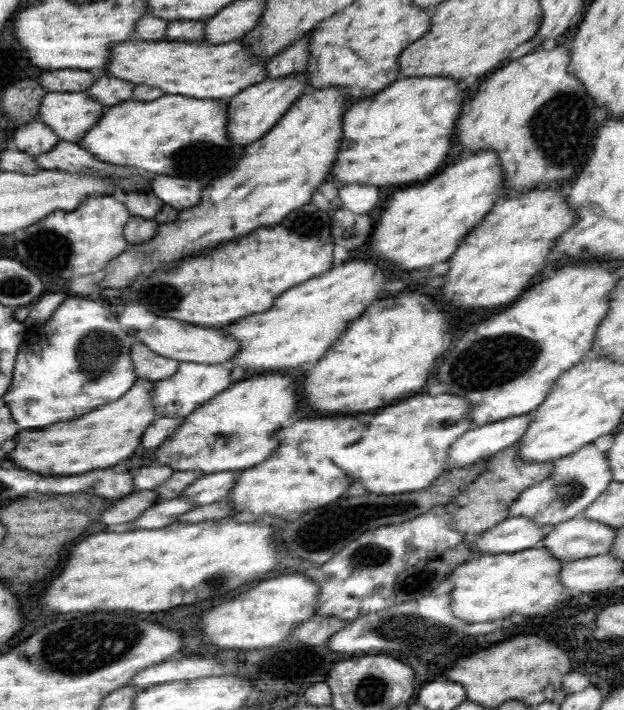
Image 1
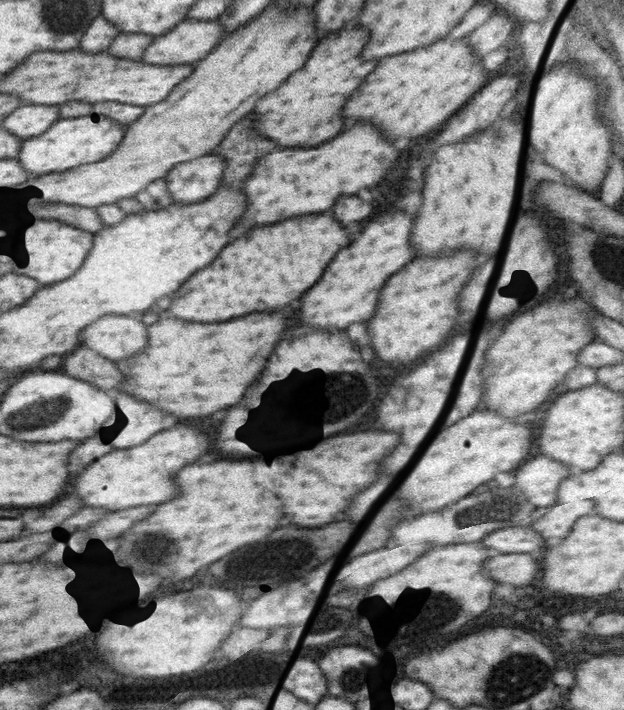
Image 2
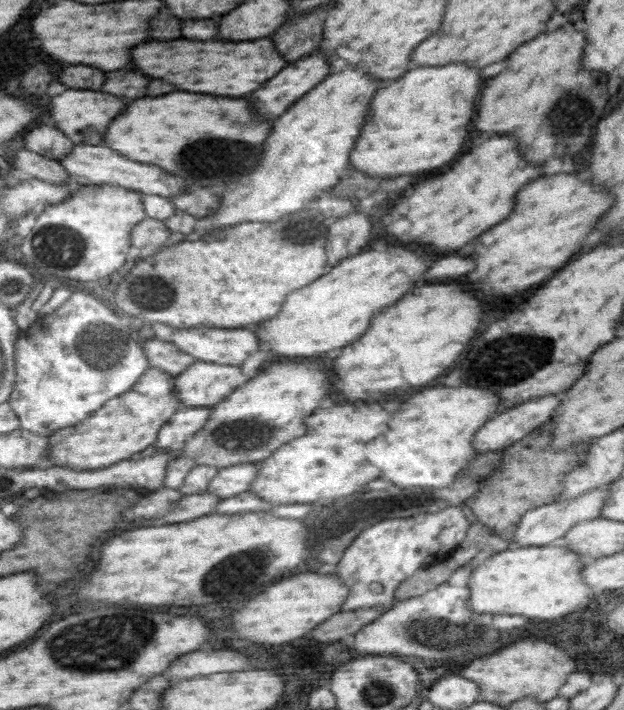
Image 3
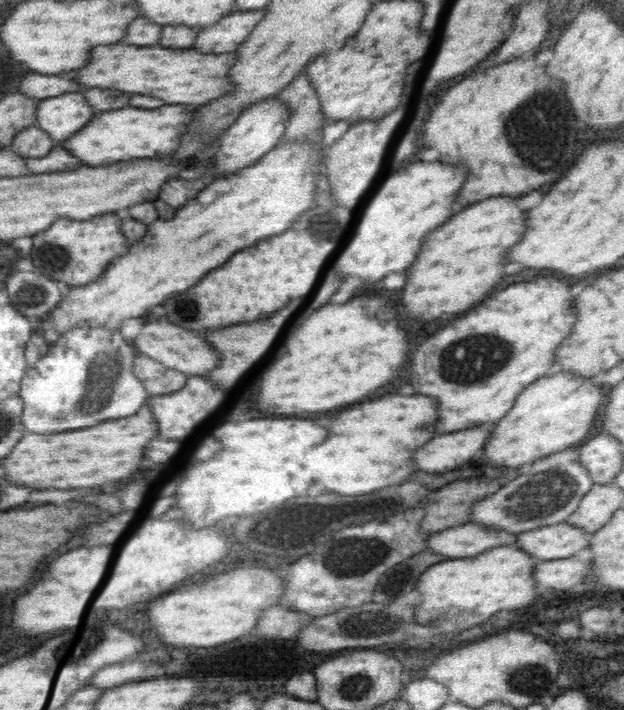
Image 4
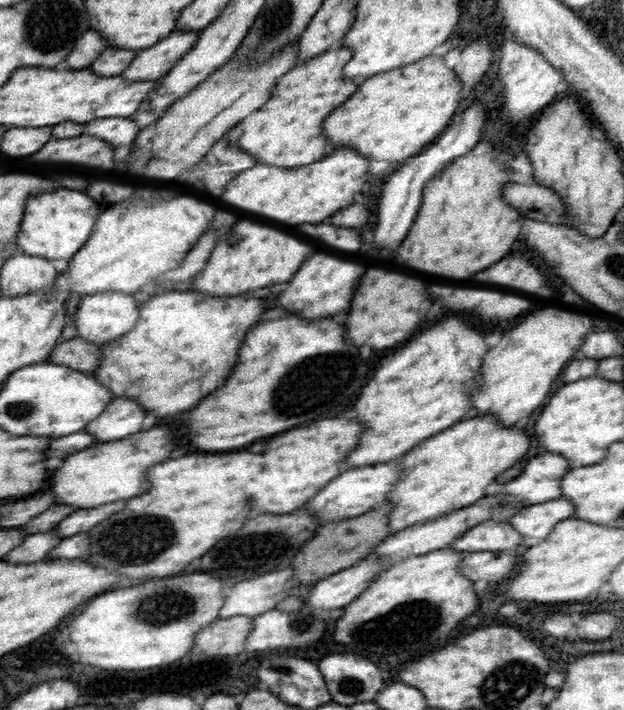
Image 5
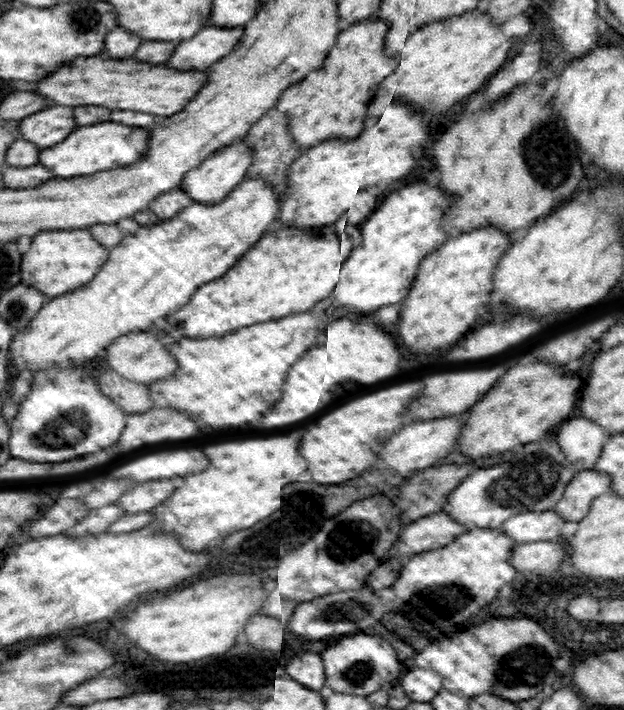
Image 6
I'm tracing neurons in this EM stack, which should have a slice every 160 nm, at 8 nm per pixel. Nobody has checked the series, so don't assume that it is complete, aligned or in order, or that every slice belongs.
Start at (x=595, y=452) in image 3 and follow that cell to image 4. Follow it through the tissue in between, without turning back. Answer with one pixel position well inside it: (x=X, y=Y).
(x=547, y=495)

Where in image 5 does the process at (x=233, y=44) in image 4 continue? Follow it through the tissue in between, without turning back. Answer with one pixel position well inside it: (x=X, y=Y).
(x=158, y=62)

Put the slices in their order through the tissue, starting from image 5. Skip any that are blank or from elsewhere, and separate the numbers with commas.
5, 2, 6, 4, 1, 3

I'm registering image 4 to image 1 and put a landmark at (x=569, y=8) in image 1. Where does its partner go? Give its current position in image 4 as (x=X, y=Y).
(x=557, y=1)

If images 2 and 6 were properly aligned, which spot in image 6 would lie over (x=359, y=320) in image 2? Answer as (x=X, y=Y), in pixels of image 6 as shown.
(x=366, y=314)

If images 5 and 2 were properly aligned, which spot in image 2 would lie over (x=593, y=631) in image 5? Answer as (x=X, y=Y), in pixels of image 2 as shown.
(x=596, y=632)

